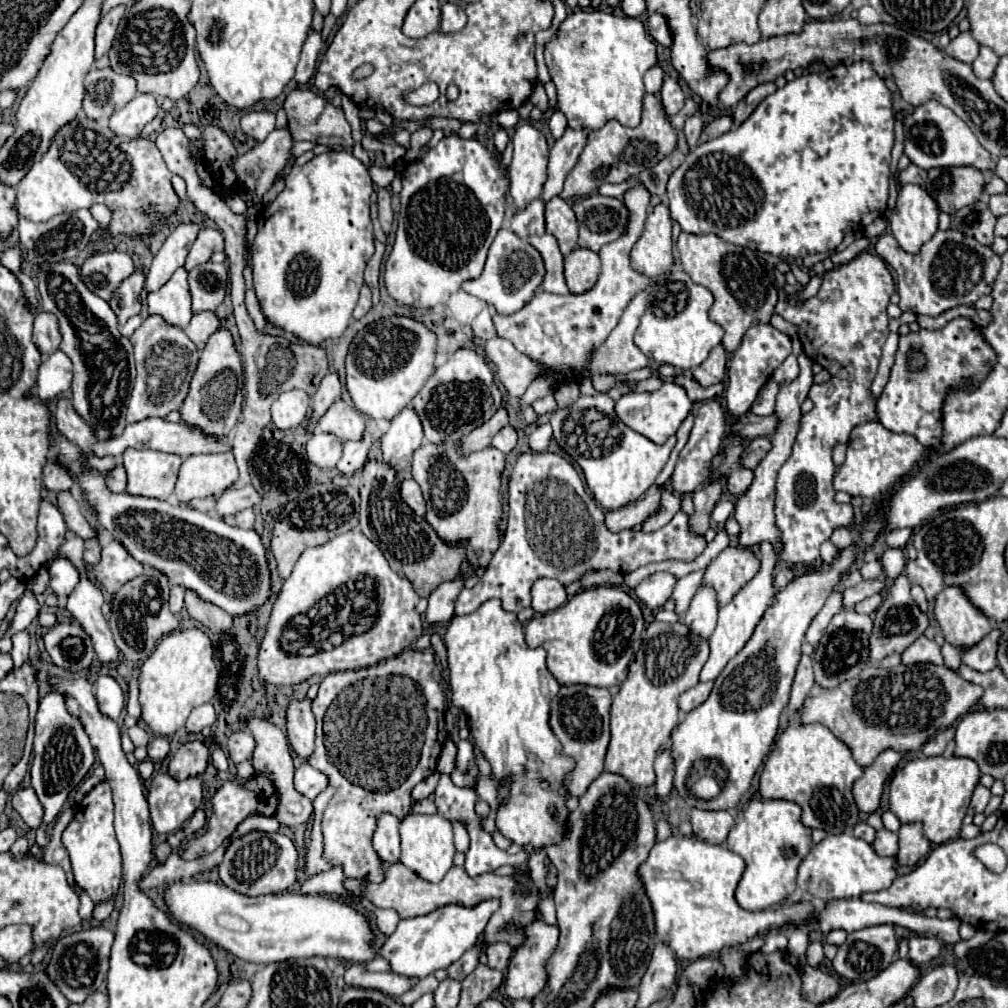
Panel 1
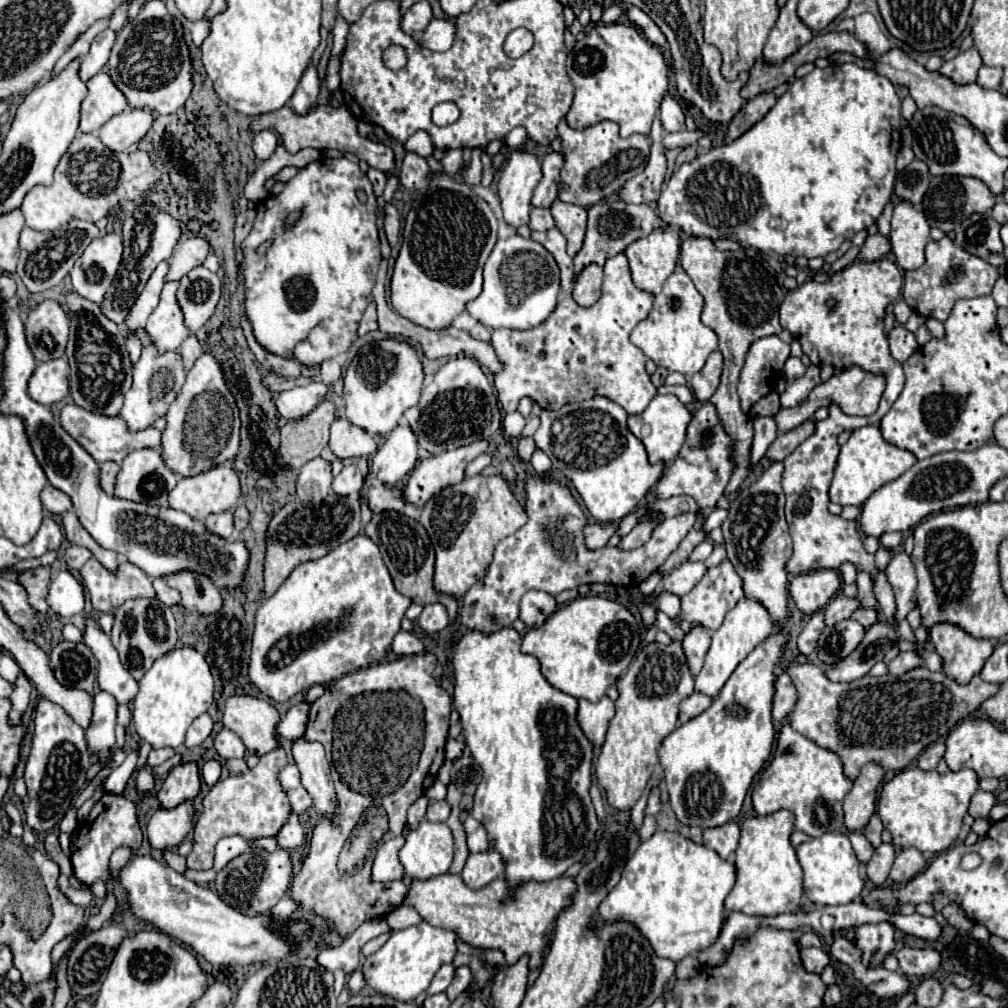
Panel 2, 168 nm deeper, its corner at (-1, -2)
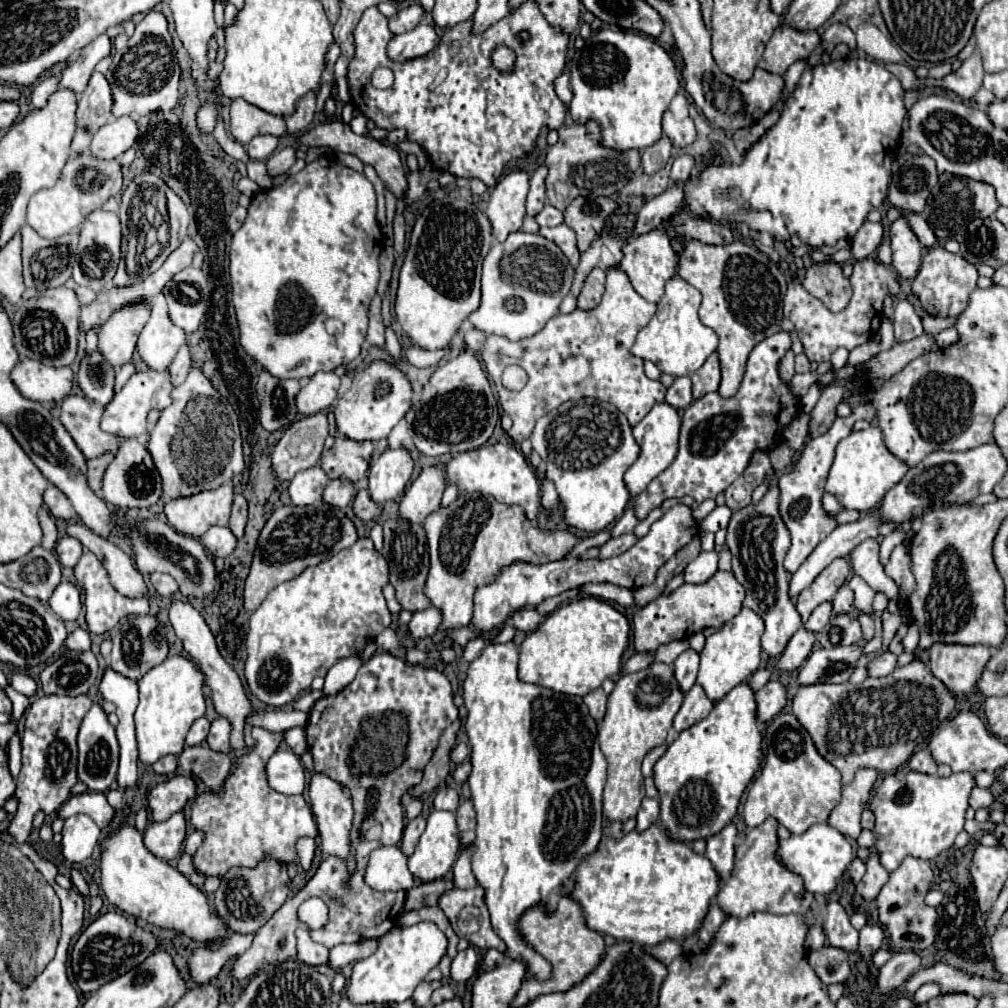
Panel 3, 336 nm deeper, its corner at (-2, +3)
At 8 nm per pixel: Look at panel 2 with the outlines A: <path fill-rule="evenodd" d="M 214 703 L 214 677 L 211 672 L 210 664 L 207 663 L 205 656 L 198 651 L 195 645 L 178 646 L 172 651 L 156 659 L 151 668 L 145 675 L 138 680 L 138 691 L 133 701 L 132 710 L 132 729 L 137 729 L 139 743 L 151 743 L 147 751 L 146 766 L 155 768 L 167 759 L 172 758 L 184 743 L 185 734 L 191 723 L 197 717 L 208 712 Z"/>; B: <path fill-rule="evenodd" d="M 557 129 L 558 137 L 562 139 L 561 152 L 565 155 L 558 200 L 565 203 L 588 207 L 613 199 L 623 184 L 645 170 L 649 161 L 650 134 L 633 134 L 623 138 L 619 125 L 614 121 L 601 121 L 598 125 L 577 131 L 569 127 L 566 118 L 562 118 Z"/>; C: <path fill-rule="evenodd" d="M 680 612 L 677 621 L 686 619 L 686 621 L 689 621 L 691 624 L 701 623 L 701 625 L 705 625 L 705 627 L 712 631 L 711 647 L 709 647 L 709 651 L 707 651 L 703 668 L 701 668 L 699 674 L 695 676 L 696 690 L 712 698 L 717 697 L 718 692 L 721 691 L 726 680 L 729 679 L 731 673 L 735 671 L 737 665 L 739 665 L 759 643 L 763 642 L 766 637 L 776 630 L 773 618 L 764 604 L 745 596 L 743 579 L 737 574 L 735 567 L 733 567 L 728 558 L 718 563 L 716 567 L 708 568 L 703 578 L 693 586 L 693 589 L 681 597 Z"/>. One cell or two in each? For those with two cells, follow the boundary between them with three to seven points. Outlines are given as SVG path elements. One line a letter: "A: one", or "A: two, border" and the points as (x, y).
A: two, border (149, 749), (171, 746), (176, 750)
B: one
C: two, border (746, 596), (723, 617), (722, 623), (712, 632)

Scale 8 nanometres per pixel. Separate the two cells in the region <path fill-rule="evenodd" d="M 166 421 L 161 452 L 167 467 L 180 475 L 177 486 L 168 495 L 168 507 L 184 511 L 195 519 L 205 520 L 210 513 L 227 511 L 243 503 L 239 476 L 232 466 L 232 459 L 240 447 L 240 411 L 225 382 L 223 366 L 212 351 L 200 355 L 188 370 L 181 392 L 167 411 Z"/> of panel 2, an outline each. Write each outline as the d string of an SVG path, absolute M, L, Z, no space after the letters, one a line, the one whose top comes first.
M212 351L200 355L193 367L188 370L187 380L181 392L167 411L166 421L161 452L167 467L182 477L197 475L198 472L209 470L218 463L232 462L237 455L240 447L240 411L225 382L223 366Z
M232 462L218 463L197 475L180 476L177 486L168 495L168 507L184 511L198 520L205 520L210 513L227 511L240 503L243 503L241 484Z

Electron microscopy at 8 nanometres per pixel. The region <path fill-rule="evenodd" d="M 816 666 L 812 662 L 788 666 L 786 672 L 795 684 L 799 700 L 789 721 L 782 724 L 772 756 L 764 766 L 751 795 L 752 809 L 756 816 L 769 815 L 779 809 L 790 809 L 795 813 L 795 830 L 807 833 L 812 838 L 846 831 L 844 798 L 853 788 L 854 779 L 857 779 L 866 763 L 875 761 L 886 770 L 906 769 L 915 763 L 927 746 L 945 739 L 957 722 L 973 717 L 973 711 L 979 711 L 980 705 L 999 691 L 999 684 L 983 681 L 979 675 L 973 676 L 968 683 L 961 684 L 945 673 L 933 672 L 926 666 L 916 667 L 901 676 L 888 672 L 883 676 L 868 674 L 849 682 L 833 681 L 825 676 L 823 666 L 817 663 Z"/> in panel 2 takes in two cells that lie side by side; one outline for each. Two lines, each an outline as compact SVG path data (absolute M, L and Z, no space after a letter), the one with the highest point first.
M812 662L788 666L786 672L791 676L799 694L789 722L791 728L806 739L811 739L824 749L835 751L843 762L845 774L852 780L857 779L861 769L870 761L879 763L886 770L906 769L915 763L916 758L927 746L945 739L957 722L973 717L973 711L979 711L980 705L999 691L999 684L983 681L979 675L973 676L968 683L961 684L955 679L950 679L945 673L933 672L926 666L916 667L901 676L888 672L883 676L868 674L849 682L833 681L829 676L825 676L823 666L817 663L816 666L812 665Z
M789 721L782 724L778 734L772 756L753 787L751 800L756 816L790 809L795 813L795 830L812 838L846 831L843 803L846 793L853 788L854 780L845 774L839 755L794 731Z

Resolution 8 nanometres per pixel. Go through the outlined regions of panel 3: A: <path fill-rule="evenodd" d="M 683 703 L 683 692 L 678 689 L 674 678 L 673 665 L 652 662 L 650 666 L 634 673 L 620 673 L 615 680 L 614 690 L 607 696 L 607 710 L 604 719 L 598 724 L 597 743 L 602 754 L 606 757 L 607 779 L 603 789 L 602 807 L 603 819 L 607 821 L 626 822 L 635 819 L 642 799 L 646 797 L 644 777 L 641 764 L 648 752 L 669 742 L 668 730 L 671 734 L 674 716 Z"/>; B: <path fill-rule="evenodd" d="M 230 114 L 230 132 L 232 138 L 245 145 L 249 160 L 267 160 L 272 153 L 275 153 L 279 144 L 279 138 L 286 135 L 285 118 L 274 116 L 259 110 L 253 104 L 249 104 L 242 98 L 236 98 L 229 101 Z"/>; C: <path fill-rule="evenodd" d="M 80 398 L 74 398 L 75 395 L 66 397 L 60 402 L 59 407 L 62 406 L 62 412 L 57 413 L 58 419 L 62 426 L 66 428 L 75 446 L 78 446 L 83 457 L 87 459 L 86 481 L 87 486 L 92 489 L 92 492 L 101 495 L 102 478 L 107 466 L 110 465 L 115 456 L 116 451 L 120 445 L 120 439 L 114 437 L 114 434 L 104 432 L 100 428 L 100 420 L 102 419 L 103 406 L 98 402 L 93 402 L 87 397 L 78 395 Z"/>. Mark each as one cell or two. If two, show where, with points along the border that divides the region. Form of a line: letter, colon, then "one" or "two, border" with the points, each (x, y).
A: one
B: two, border (278, 138), (271, 134), (258, 134), (245, 145)
C: two, border (114, 453), (111, 450), (107, 450), (97, 457), (87, 459)

